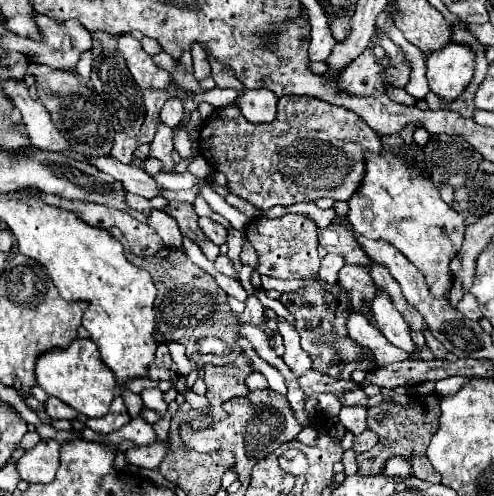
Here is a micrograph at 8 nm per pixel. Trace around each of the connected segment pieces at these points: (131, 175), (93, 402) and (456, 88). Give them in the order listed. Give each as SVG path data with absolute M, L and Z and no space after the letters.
M102 156L100 160L92 160L92 158L90 158L90 162L92 162L98 170L114 176L128 192L140 194L140 196L144 196L144 198L148 198L148 200L160 196L162 186L158 186L156 180L150 178L150 176L148 176L144 170L140 170L140 168L126 166L126 164L118 162L118 160L114 160L112 156Z
M76 338L68 348L52 348L52 352L40 354L36 360L36 382L48 396L56 396L88 418L102 418L108 412L116 390L116 376L104 364L98 346L86 338Z
M448 44L440 52L432 52L426 60L426 78L430 92L444 102L454 102L474 76L474 52L462 44Z

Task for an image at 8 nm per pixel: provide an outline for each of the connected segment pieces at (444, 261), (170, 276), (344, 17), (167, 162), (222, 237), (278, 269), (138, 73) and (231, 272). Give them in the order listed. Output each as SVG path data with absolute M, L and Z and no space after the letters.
M398 134L380 136L382 152L366 152L366 172L358 190L348 200L348 222L354 232L384 240L398 248L424 276L434 296L446 296L452 288L450 262L464 240L464 218L442 198L438 186L424 176L424 152L408 146Z
M164 248L160 256L150 258L132 256L132 262L150 272L158 288L158 296L154 302L156 308L154 340L158 344L180 342L186 348L196 348L196 340L200 340L200 336L220 336L222 340L228 340L228 344L234 344L238 340L240 336L238 324L228 306L226 292L214 282L214 278L208 272L204 272L200 266L188 260L184 252Z
M336 14L334 20L330 22L332 28L332 36L336 38L336 42L342 42L348 38L350 32L350 16L348 14Z
M160 122L158 128L156 128L156 136L154 136L152 144L150 144L150 156L162 160L166 170L174 168L174 162L172 162L172 158L170 158L170 154L172 154L172 150L174 150L172 138L174 138L172 128L168 128L164 122Z
M198 218L198 226L206 234L206 238L210 238L214 244L218 244L218 246L226 244L226 228L224 226L216 224L210 218Z
M286 214L282 218L252 218L244 230L246 240L256 248L258 252L258 268L256 272L262 276L272 278L312 278L320 268L318 258L318 236L316 236L316 224L300 214Z
M132 34L118 36L118 50L122 52L126 66L140 88L176 88L172 84L172 76L152 62L152 58L142 50L142 44Z
M220 254L214 264L216 264L216 268L218 268L224 276L228 276L228 278L232 278L232 280L238 278L238 272L234 270L234 262L232 262L228 256L222 256L222 254Z

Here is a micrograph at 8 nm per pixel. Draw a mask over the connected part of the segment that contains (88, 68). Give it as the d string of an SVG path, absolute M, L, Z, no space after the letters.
M88 50L81 55L79 62L76 65L76 72L84 77L89 78L92 71L92 55Z

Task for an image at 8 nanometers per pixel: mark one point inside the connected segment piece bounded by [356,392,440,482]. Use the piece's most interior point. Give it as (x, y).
(407, 431)

